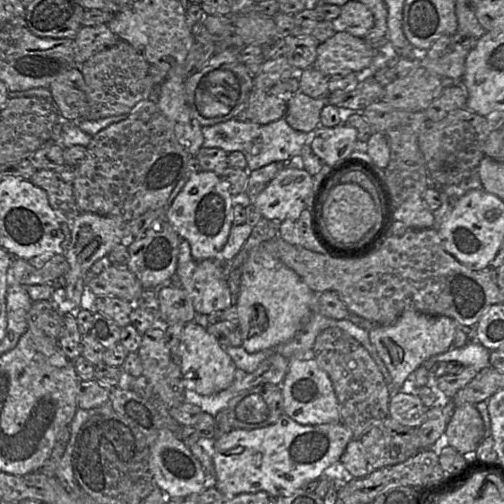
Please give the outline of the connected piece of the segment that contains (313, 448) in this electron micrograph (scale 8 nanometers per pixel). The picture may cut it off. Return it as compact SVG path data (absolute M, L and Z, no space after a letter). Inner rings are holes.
M284 413L274 424L263 428L232 429L229 433L212 441L212 460L216 475L215 488L229 497L259 491L265 491L275 498L290 496L309 481L319 480L327 467L335 462L340 462L347 444L353 439L352 431L342 422L302 425Z

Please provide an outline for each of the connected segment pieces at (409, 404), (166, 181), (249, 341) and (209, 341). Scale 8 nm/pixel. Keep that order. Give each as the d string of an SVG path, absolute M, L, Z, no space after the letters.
M399 391L390 396L388 416L405 427L419 428L427 410L421 400L413 394Z
M155 98L141 101L138 106L128 114L126 119L114 123L92 136L92 139L86 148L86 156L80 165L77 166L77 176L72 182L75 204L80 212L91 212L101 216L118 216L125 222L142 215L148 210L155 210L163 207L166 207L167 209L167 200L178 181L184 175L187 163L192 157L178 141L174 133L173 125L158 108L155 103Z
M259 257L257 260L246 260L242 265L240 290L234 297L241 346L248 353L256 353L290 341L311 318L316 296L296 272L278 259Z
M190 321L185 323L180 336L179 366L185 389L199 395L213 395L226 390L237 378L237 367L214 336L206 328Z

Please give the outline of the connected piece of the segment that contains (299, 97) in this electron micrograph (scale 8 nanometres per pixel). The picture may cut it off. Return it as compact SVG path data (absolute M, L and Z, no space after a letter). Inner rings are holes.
M298 91L286 97L285 120L291 128L309 133L320 125L320 113L327 105L326 96L311 98Z

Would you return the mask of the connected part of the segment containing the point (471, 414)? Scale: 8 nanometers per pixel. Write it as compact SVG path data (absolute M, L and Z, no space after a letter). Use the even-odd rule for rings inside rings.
M475 405L455 407L447 424L442 442L459 454L474 454L484 438L483 420Z

